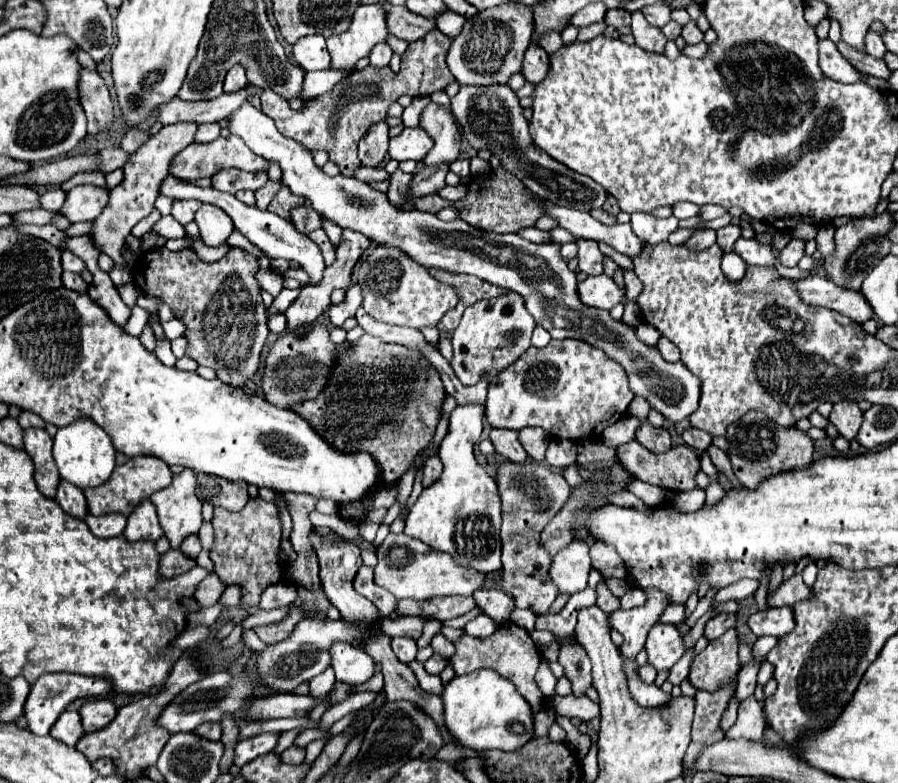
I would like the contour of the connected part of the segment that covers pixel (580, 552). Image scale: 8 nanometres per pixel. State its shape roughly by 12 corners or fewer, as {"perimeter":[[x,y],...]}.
{"perimeter":[[575,538],[555,554],[549,578],[561,592],[587,588],[589,546]]}

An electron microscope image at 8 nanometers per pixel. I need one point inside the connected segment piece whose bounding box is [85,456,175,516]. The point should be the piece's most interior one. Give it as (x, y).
(138, 478)

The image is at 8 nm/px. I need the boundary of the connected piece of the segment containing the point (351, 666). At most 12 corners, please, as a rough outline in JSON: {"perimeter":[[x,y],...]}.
{"perimeter":[[337,642],[329,648],[337,682],[359,686],[375,674],[365,650]]}

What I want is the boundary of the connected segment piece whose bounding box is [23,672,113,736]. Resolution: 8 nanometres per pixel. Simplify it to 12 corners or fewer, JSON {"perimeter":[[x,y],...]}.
{"perimeter":[[43,674],[31,686],[27,730],[47,736],[77,698],[105,696],[105,678]]}

